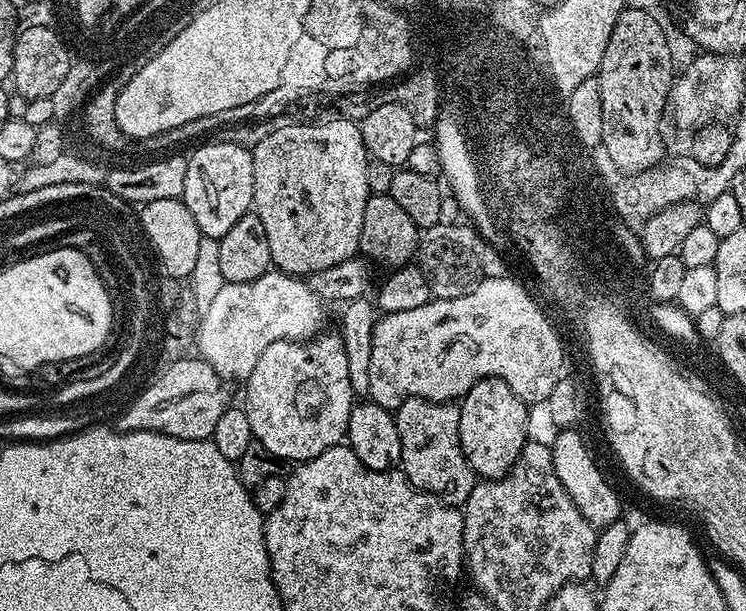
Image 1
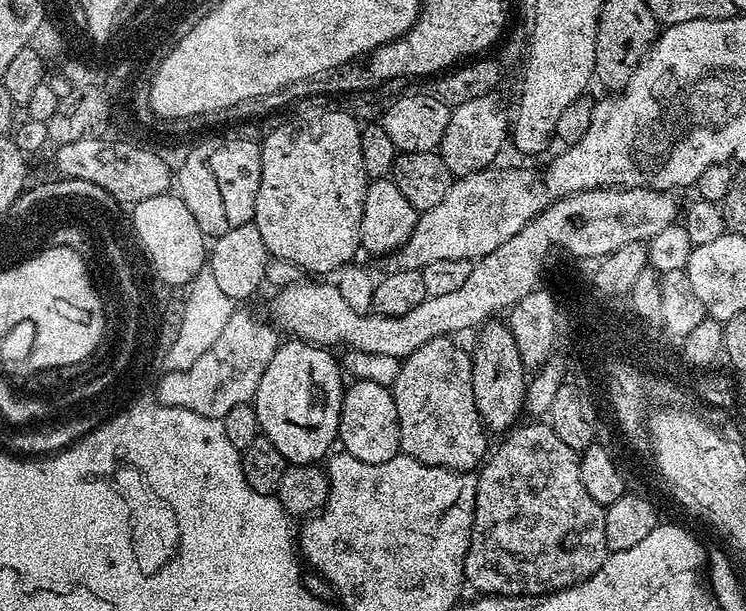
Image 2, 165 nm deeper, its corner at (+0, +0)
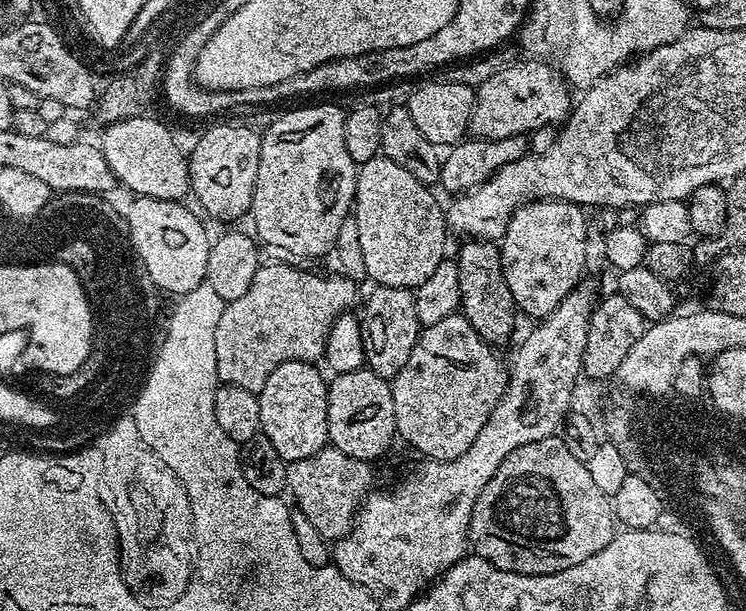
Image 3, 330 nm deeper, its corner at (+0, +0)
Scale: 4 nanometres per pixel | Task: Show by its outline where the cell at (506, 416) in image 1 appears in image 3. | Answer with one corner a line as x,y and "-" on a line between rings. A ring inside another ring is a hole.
468,238
461,244
464,245
460,253
454,256
458,266
459,311
468,319
470,326
478,330
482,339
493,346
501,346
511,338
516,328
517,306
510,294
510,286
506,286
500,249
490,240

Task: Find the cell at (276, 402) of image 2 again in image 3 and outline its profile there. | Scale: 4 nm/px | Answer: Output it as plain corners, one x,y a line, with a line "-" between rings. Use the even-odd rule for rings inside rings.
287,360
266,378
260,397
260,432
274,442
284,461
310,458
329,443
328,380
307,360

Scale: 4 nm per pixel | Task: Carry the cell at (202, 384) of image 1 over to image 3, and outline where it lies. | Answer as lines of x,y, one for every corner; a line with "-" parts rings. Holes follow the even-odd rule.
261,263
260,268
254,274
254,282
250,282
250,287
246,289
246,294
242,294
242,298
234,298
233,300
227,301
222,310
222,318
218,318
218,326
214,330
214,358
216,359
217,381
219,381
220,384
242,386
242,390
250,390
258,394
262,390
262,386
266,386
266,378
270,378
270,374
274,374
274,370
278,370
278,366
282,366
282,362
286,362
287,360
319,361
321,357
323,357
326,338
330,334
330,326
332,323
335,322
343,312
355,309
358,304
358,296
356,300
357,281
349,280
348,277
343,274
335,275
336,276
319,276
316,272
307,272
304,268
295,268
292,264

